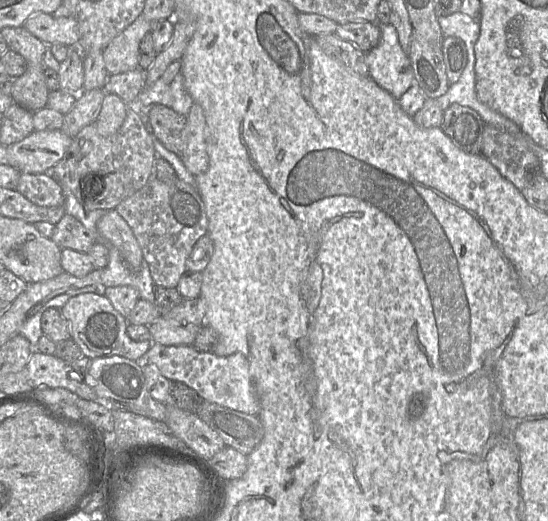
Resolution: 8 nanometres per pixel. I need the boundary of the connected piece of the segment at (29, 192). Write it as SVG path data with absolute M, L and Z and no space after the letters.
M21 173L16 190L36 205L64 206L62 187L51 174Z

